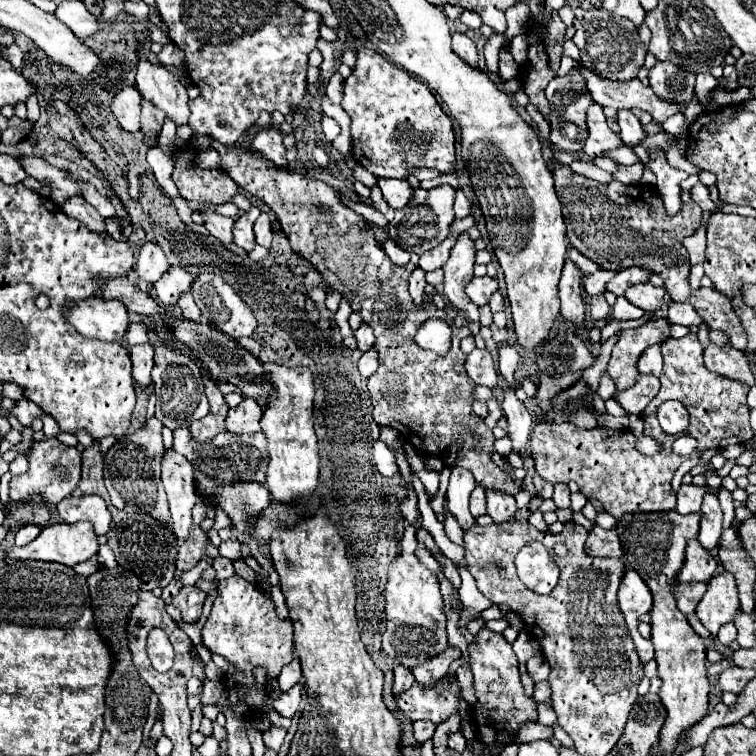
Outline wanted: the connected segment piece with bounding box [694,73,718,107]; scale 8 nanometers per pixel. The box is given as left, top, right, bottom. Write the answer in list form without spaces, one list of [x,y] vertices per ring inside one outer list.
[[[699,73],[696,75],[694,90],[704,107],[711,102],[712,99],[708,97],[708,93],[716,87],[717,83],[717,80],[710,74]]]

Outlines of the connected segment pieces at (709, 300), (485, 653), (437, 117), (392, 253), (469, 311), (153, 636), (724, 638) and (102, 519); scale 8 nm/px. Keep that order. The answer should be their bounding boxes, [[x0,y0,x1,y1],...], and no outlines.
[[554,167,746,351],[468,629,536,755],[342,47,456,177],[380,239,410,267],[442,233,478,321],[148,629,174,671],[718,623,736,645],[56,495,110,535]]

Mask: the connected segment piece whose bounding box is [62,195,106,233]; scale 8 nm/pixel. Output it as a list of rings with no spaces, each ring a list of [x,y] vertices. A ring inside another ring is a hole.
[[[74,195],[74,197],[68,197],[66,203],[62,205],[62,211],[68,213],[68,217],[74,217],[78,219],[80,223],[88,225],[88,229],[96,231],[96,233],[102,233],[106,231],[104,229],[104,219],[100,217],[100,213],[80,195]]]

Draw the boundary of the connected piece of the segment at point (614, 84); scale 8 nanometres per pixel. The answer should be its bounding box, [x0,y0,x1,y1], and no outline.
[582,69,688,136]

